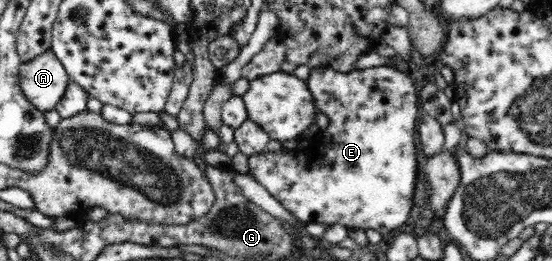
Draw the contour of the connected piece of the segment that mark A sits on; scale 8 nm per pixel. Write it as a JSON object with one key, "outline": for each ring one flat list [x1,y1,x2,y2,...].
{"outline":[[51,49,20,65,21,94,39,112,55,109,69,82,68,73]]}

